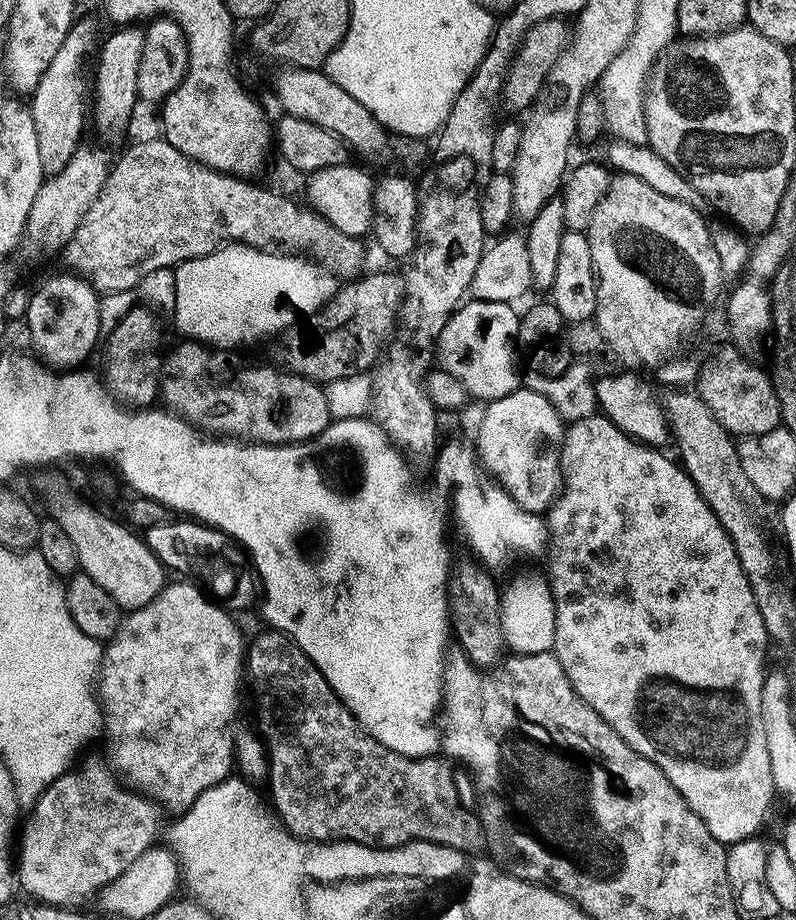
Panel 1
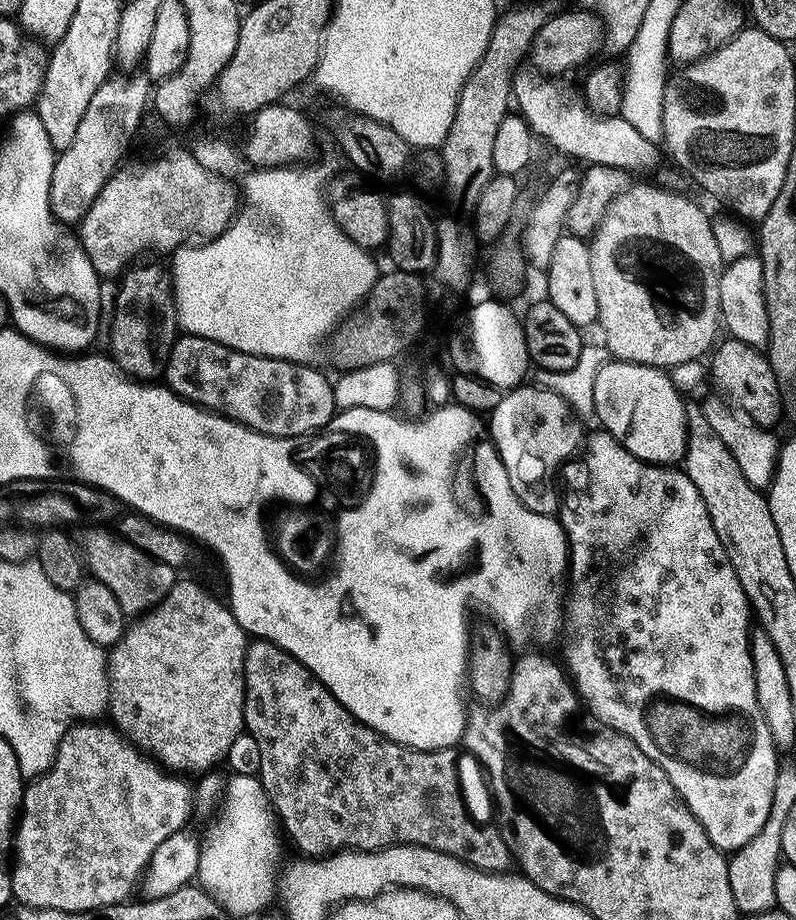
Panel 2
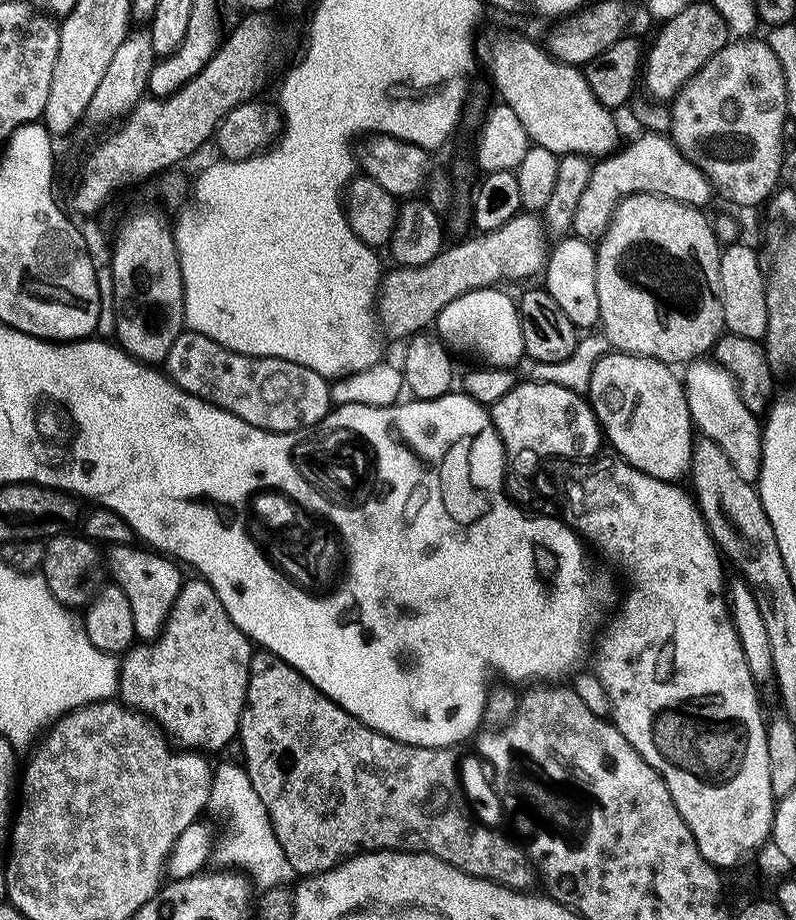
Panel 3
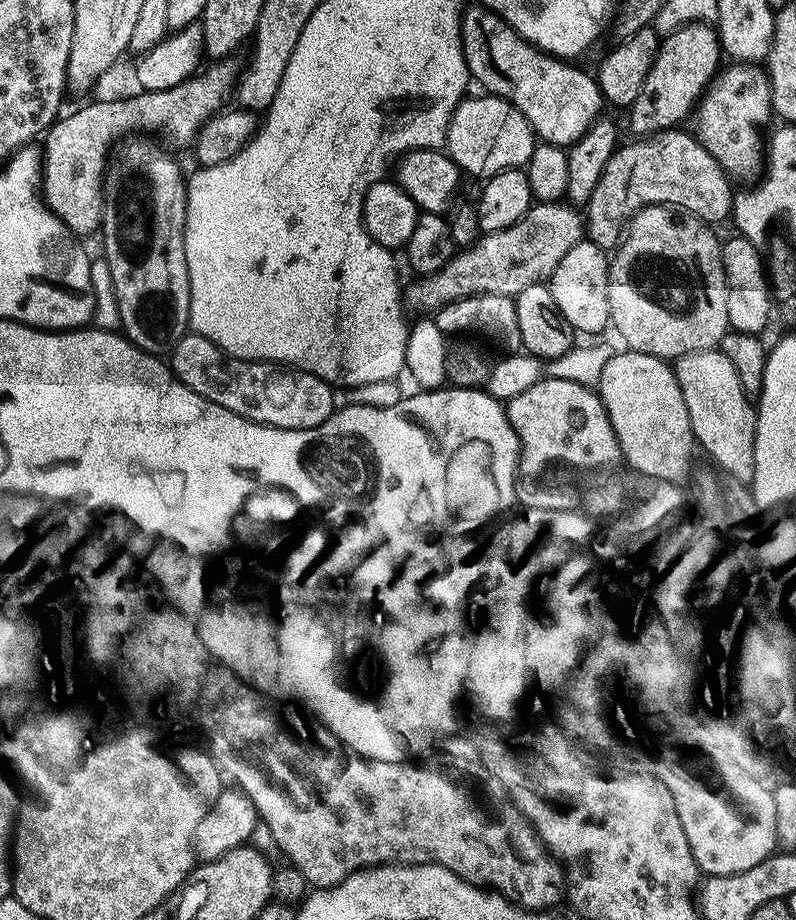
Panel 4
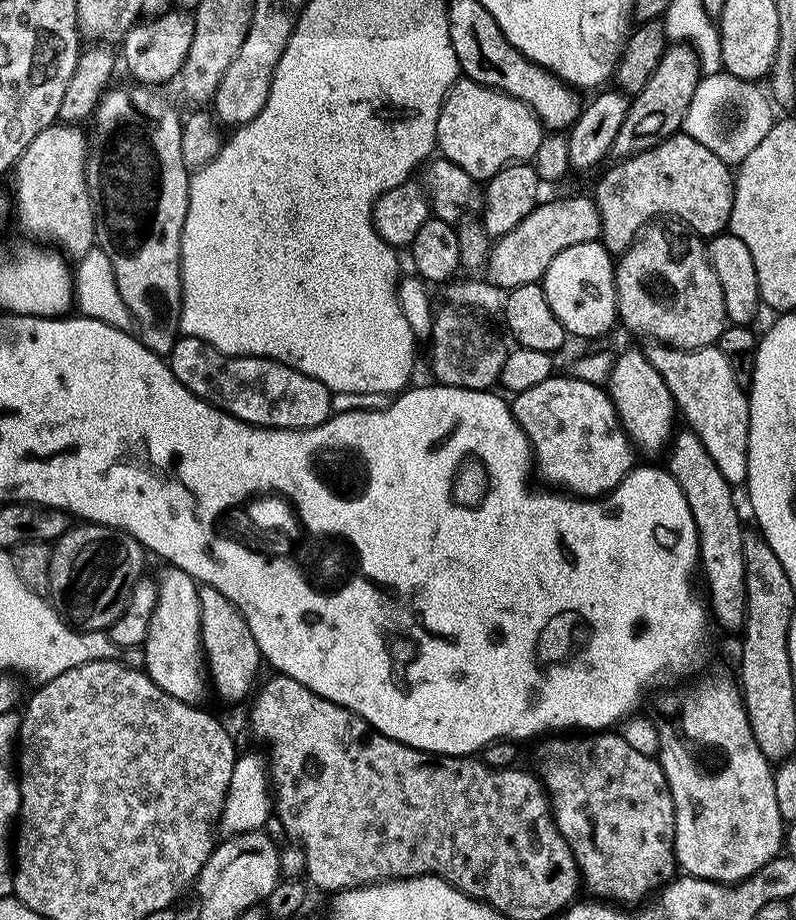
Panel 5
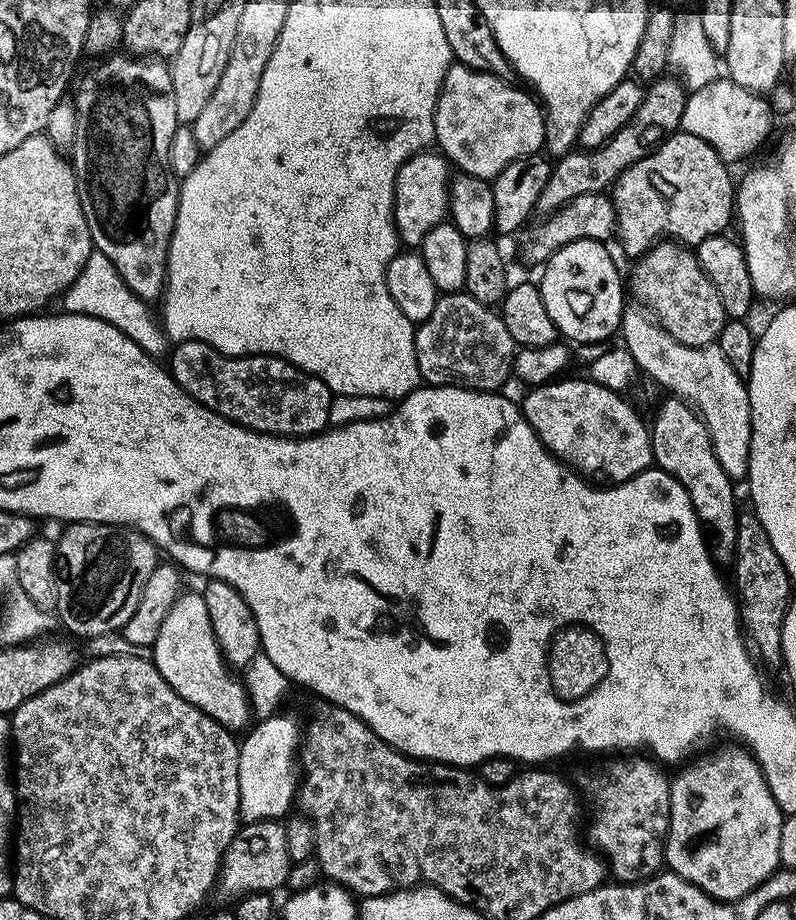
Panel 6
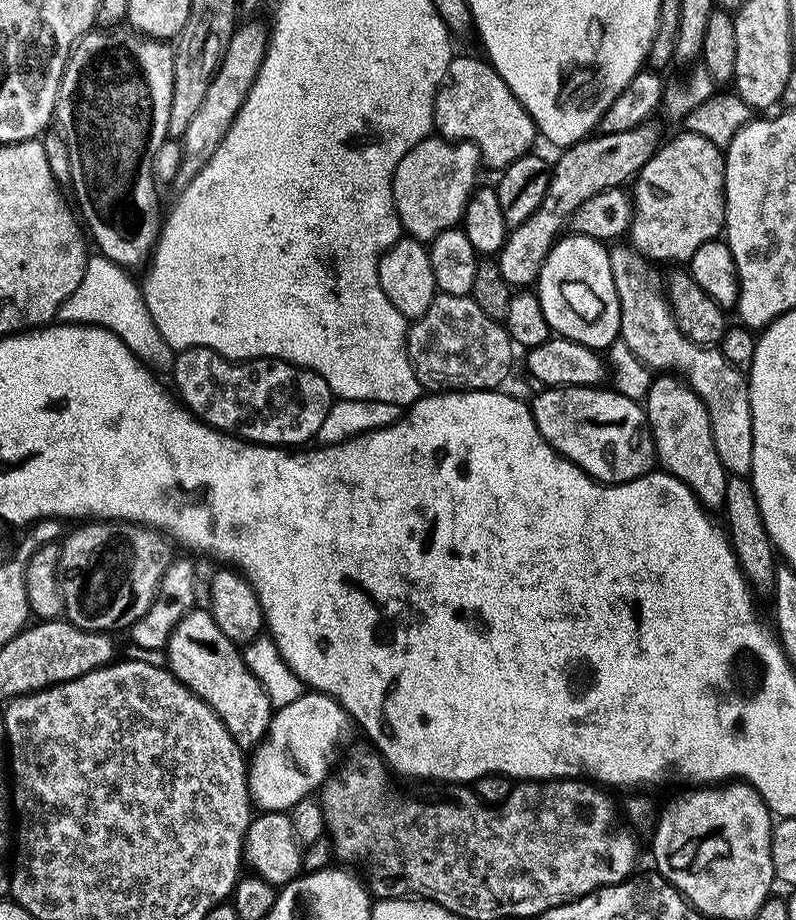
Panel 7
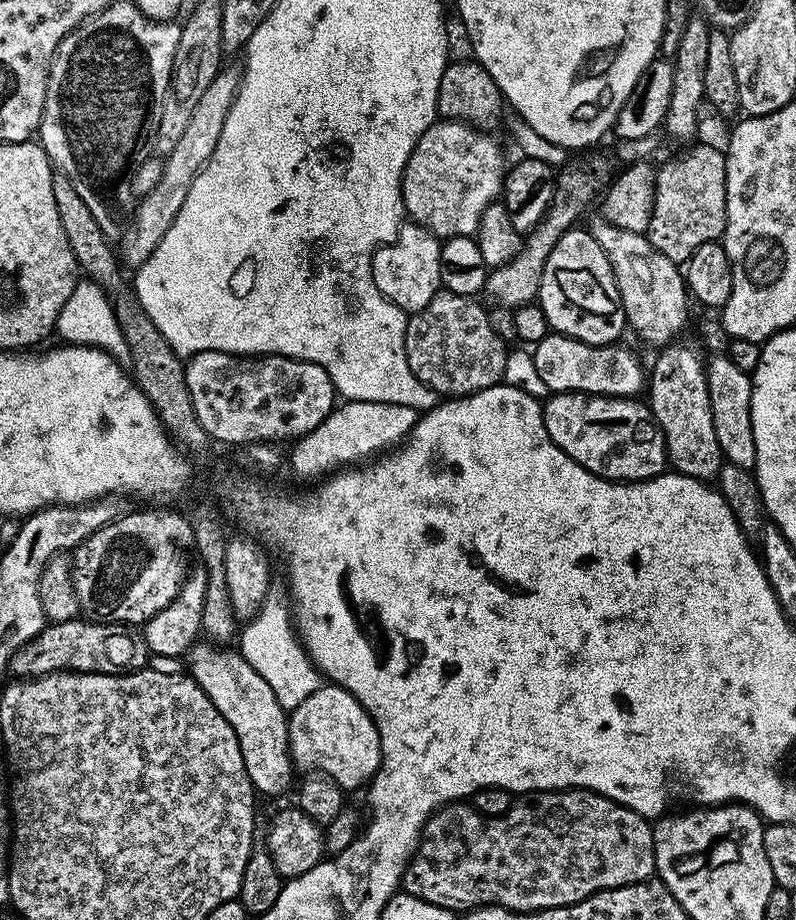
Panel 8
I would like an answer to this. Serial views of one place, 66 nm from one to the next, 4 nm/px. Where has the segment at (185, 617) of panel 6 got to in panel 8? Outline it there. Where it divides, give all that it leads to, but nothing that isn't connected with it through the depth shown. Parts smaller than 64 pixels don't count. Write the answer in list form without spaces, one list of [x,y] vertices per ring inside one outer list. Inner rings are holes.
[[[197,642],[187,653],[187,671],[196,685],[214,702],[218,714],[230,722],[242,750],[242,762],[246,762],[246,774],[250,774],[252,787],[261,797],[280,796],[292,780],[294,765],[288,751],[288,716],[278,702],[274,690],[266,678],[244,660],[239,650],[217,646],[215,643]]]

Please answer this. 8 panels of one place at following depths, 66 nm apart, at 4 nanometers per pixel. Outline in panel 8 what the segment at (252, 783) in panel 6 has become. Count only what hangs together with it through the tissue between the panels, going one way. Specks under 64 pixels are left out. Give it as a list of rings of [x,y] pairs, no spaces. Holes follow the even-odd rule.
[[[331,682],[314,690],[314,694],[306,698],[306,702],[291,709],[288,716],[288,751],[297,769],[312,768],[308,770],[316,774],[331,776],[345,790],[360,787],[363,789],[381,766],[380,739],[370,714],[366,714],[363,706],[348,691]]]

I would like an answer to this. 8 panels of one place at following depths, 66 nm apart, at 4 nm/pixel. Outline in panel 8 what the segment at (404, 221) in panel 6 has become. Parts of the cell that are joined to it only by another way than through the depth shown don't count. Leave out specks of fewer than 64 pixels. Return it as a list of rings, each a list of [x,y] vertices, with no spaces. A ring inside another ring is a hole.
[[[441,119],[424,131],[422,138],[418,138],[402,174],[404,211],[411,223],[421,224],[437,238],[475,237],[484,209],[501,195],[506,175],[504,156],[500,153],[499,146],[488,136],[491,135],[487,131],[474,128],[471,124],[462,124],[459,120]]]

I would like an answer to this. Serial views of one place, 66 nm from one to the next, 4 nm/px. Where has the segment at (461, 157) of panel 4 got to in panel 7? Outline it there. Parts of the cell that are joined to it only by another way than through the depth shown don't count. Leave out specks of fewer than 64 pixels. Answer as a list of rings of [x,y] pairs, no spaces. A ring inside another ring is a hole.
[[[453,55],[450,66],[446,66],[446,74],[436,91],[432,123],[435,131],[443,139],[474,145],[480,151],[480,159],[487,167],[489,164],[490,167],[496,168],[495,170],[502,170],[510,162],[533,151],[532,143],[538,140],[538,133],[535,122],[522,106],[522,102],[514,98],[510,86],[502,82],[502,78],[493,70],[487,59],[477,56]]]

